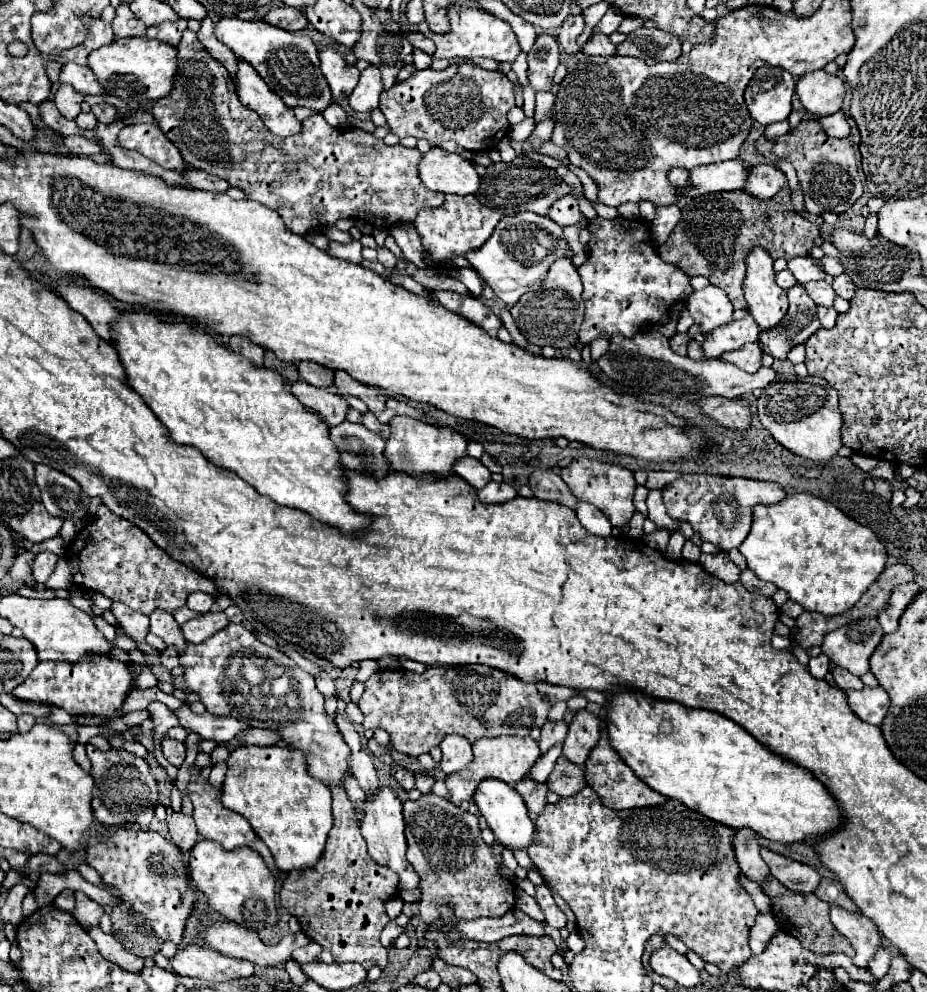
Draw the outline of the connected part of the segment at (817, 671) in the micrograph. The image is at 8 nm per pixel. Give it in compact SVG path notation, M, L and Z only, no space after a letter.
M820 654L816 658L810 658L810 664L808 664L808 670L814 674L814 678L824 678L826 672L830 670L830 660L826 654Z

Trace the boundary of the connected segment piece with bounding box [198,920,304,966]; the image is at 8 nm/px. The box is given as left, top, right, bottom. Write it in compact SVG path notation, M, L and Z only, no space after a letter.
M212 922L212 926L208 926L206 930L198 932L198 940L204 942L204 944L210 944L210 948L214 948L216 952L224 954L224 956L232 956L232 958L242 958L242 960L248 960L252 964L258 964L258 966L276 966L276 964L286 964L288 960L292 960L292 952L298 950L298 948L304 948L304 934L298 932L298 934L288 934L280 940L280 944L276 946L268 946L260 940L258 932L250 930L250 928L244 928L244 926L238 926L234 922Z

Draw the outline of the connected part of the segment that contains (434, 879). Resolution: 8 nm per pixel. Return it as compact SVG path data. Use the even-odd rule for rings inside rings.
M422 796L420 800L404 802L406 820L406 858L420 876L422 898L420 916L426 924L440 918L438 906L454 906L452 912L460 920L472 920L480 916L498 918L514 908L516 886L498 872L498 864L492 852L480 836L476 816L462 816L464 810L440 796Z

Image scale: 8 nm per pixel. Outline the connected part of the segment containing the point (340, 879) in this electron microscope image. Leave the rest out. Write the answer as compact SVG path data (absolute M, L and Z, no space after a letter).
M330 786L330 790L334 826L328 834L324 856L312 870L294 870L288 874L280 888L280 902L300 920L302 932L330 950L336 962L358 962L366 970L374 964L384 968L388 952L380 944L380 930L390 918L382 902L398 892L398 878L368 856L344 786Z

